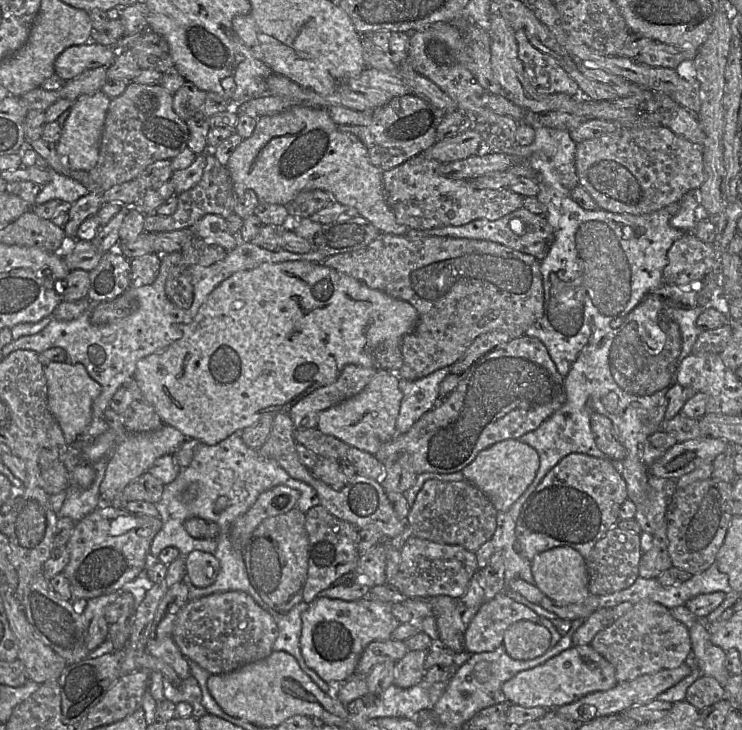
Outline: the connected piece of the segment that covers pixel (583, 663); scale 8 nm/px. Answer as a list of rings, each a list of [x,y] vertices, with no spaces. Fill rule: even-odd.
[[[591,644],[573,646],[534,668],[523,670],[502,685],[503,698],[510,704],[525,708],[555,709],[581,697],[606,691],[617,685],[614,666],[600,655]]]

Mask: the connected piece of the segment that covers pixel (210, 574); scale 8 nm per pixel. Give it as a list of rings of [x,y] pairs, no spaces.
[[[192,551],[185,558],[186,575],[193,586],[206,588],[215,583],[220,570],[220,562],[214,554]]]

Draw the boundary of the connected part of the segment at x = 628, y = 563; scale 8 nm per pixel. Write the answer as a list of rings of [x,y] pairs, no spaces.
[[[617,526],[610,528],[585,558],[589,593],[603,596],[630,587],[639,576],[641,556],[640,534],[631,533]]]

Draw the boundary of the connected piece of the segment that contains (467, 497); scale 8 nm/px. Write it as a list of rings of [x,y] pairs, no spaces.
[[[428,480],[409,510],[406,525],[412,536],[440,544],[459,545],[475,553],[494,535],[497,513],[488,497],[467,480]]]

